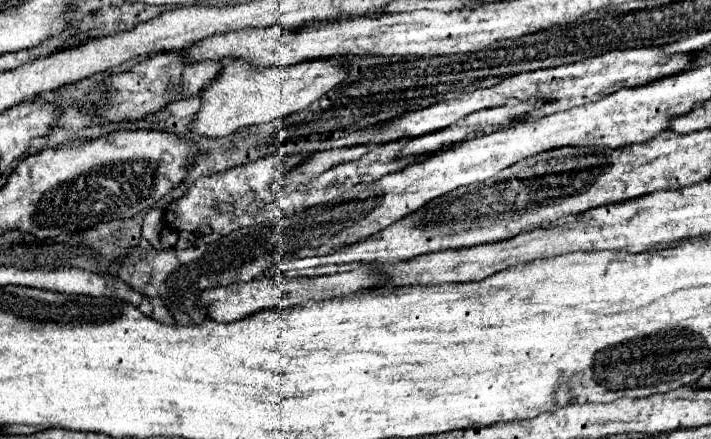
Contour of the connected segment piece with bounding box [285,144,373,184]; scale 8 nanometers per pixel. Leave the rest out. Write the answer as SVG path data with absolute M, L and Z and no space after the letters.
M373 144L317 152L317 154L313 154L307 162L303 162L299 168L291 170L291 172L287 174L287 178L285 178L285 184L289 184L289 182L297 182L297 184L309 182L311 178L323 174L325 170L329 170L329 168L333 168L333 166L337 166L337 164L351 162L351 160L359 160L363 154L367 154L367 152L371 152L371 150L373 150Z

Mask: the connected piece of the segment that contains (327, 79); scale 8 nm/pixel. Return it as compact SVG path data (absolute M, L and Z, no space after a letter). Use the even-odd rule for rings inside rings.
M233 60L201 90L201 108L195 114L189 130L207 136L207 138L223 138L239 128L271 122L277 118L285 118L293 112L299 112L325 96L331 88L347 78L347 70L341 68L345 60L311 60L303 64L295 64L287 70L283 68L251 68L251 64L243 64L243 60Z

